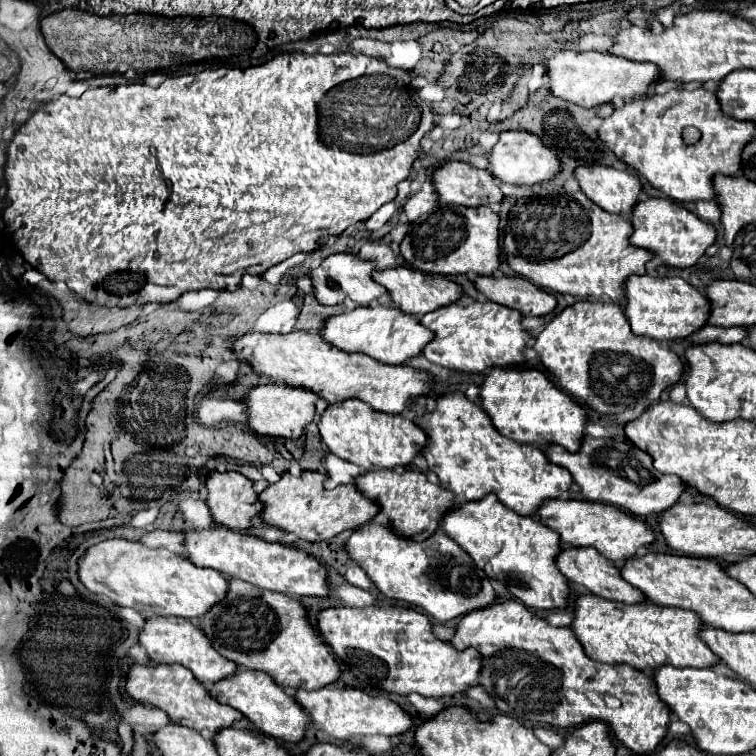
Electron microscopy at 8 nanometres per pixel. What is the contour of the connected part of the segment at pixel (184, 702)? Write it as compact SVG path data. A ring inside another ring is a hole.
M133 663L133 665L129 665L129 671L127 671L125 691L131 699L143 701L145 705L159 707L161 711L165 711L169 715L171 723L179 723L179 725L185 725L195 731L217 733L219 729L229 727L233 723L233 719L243 717L233 707L221 705L215 699L211 699L207 689L183 665L155 665L155 663L139 665L139 663Z

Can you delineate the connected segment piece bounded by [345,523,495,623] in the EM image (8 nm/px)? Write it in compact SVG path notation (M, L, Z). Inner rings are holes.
M367 523L353 529L345 541L345 551L369 575L383 595L423 609L437 623L447 623L495 601L489 577L443 531L435 531L425 541L409 541L379 523Z

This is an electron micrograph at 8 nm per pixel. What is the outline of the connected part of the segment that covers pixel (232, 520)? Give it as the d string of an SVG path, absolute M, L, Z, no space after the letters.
M207 471L203 485L207 489L207 507L213 523L227 529L247 529L249 519L257 517L261 503L251 481L237 471Z

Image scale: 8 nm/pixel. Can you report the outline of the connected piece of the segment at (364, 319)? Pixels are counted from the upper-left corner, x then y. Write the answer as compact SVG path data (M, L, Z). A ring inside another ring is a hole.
M357 307L353 311L345 311L339 315L331 315L323 321L321 337L331 343L331 347L339 347L351 353L365 353L381 363L399 365L403 359L419 355L419 351L429 343L431 331L419 323L415 315L405 315L397 307Z

